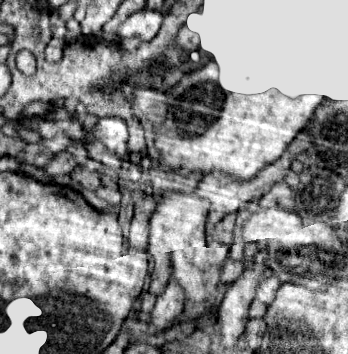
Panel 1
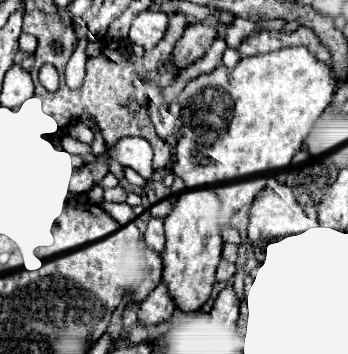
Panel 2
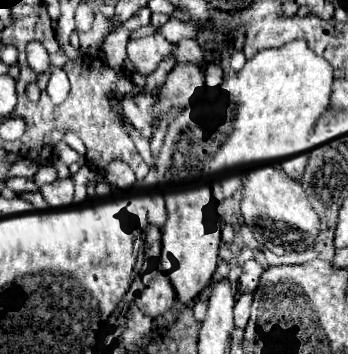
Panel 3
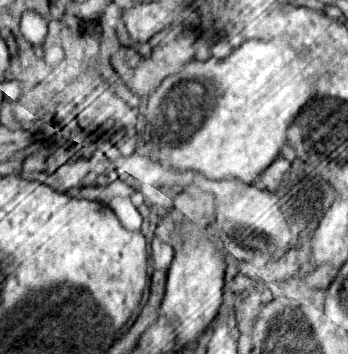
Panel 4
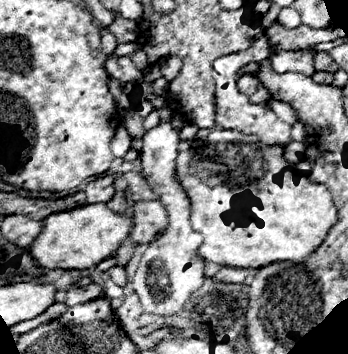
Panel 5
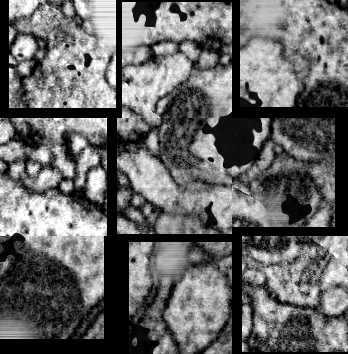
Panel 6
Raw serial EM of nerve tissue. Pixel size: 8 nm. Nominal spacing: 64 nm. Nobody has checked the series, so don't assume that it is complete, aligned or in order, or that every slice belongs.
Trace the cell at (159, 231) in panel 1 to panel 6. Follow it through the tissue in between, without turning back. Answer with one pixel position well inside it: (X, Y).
(200, 307)

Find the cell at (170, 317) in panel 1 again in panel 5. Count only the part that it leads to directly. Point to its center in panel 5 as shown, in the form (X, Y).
(18, 231)

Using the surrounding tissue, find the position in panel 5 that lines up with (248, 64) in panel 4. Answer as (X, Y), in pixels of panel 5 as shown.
(307, 199)

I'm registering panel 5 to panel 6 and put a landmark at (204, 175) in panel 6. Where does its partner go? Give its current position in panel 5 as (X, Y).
(189, 194)

